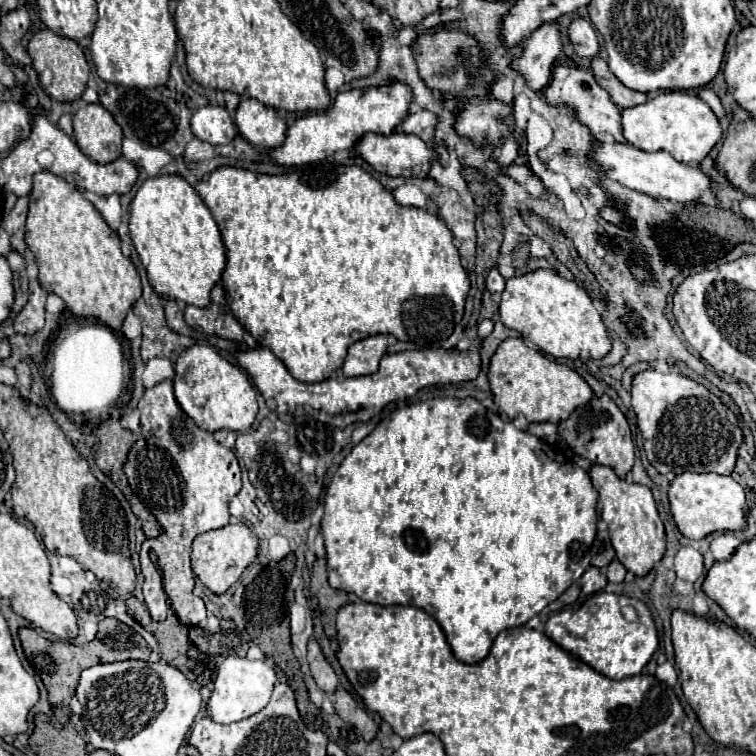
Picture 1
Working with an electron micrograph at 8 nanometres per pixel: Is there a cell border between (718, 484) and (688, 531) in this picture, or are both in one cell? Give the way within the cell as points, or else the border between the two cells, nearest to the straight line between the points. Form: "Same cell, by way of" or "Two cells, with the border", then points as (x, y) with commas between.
Same cell, by way of (705, 505)

